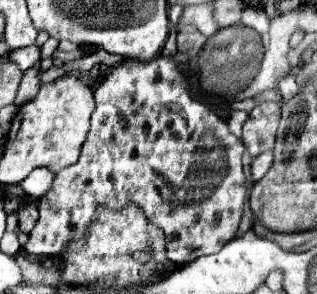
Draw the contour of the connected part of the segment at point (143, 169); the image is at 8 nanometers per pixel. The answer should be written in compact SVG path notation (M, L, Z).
M158 56L150 62L136 62L136 60L126 60L122 62L120 66L116 68L110 68L104 76L102 76L102 82L98 84L98 88L94 90L94 98L96 98L96 110L92 114L92 128L88 132L88 138L82 146L82 154L80 154L80 160L64 170L60 170L56 174L56 184L52 184L52 188L38 200L38 212L40 212L40 218L38 218L38 224L32 228L32 232L28 234L28 242L24 244L24 250L28 254L36 254L36 256L56 256L56 254L62 254L64 248L72 242L72 240L80 240L82 236L86 236L88 232L88 224L92 220L96 220L96 208L98 206L106 206L106 208L112 208L112 210L120 210L120 208L126 208L128 204L136 204L138 208L144 210L144 216L148 218L150 224L158 226L162 232L164 232L164 240L166 240L166 256L172 264L186 264L186 262L192 262L200 256L206 256L206 254L214 254L218 252L226 242L230 242L236 232L238 232L238 226L240 226L240 218L242 218L242 208L244 208L244 200L246 200L246 176L244 176L244 170L242 170L242 154L244 154L244 144L228 130L228 124L218 118L208 106L200 104L200 102L194 102L192 96L190 96L190 90L188 90L188 82L186 78L182 76L182 72L178 70L178 64L174 62L174 58L166 58L166 56Z

